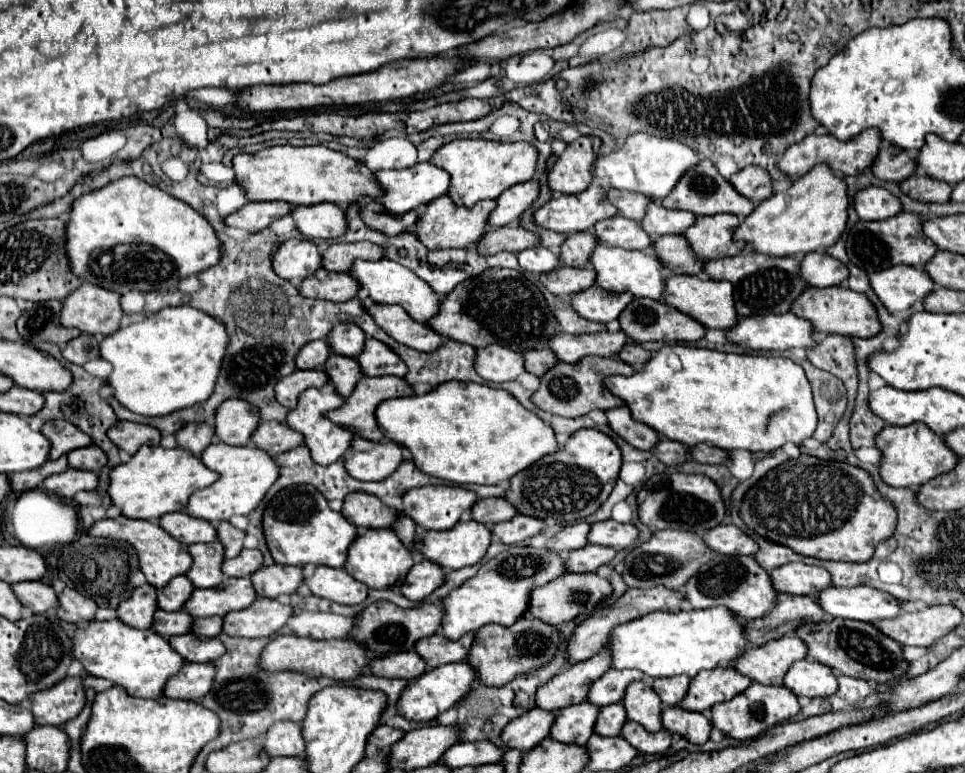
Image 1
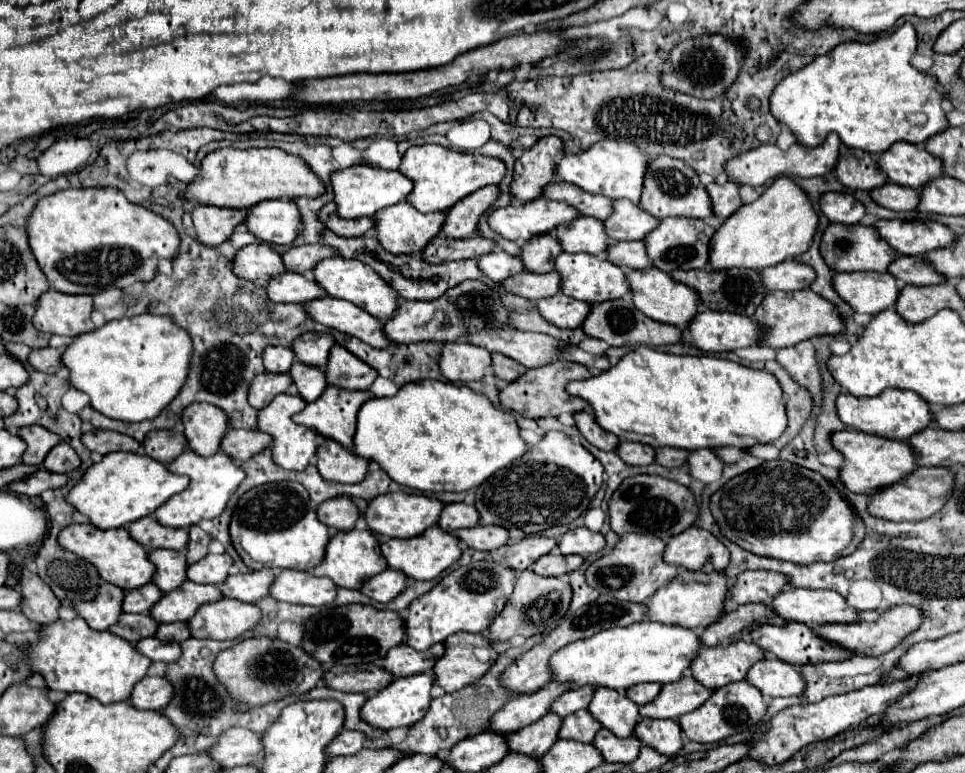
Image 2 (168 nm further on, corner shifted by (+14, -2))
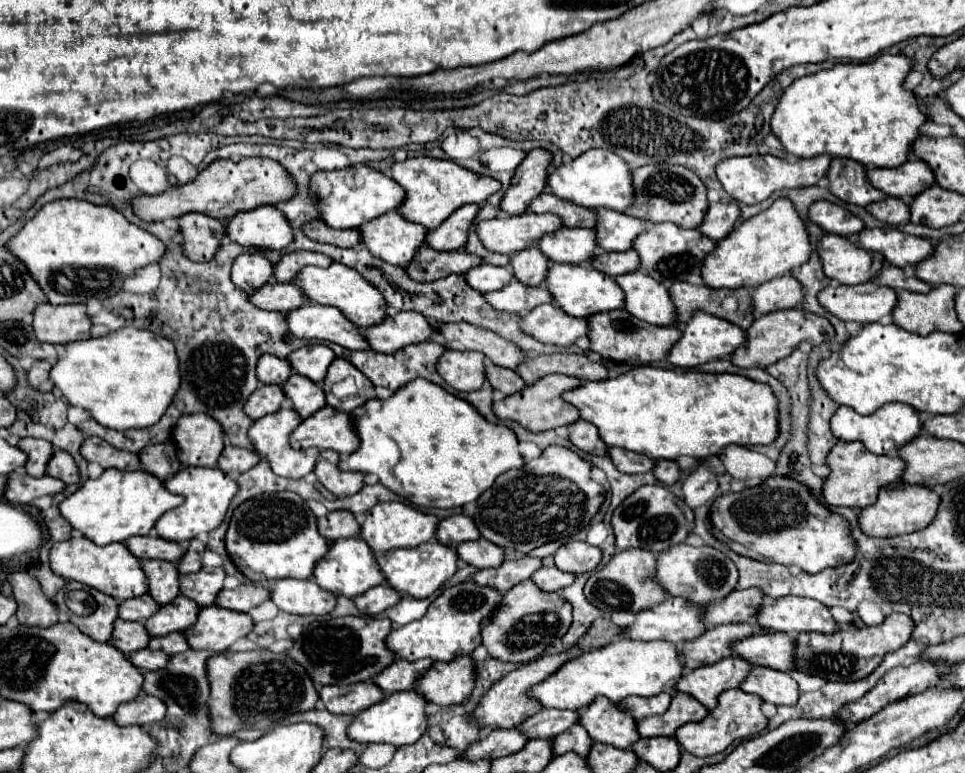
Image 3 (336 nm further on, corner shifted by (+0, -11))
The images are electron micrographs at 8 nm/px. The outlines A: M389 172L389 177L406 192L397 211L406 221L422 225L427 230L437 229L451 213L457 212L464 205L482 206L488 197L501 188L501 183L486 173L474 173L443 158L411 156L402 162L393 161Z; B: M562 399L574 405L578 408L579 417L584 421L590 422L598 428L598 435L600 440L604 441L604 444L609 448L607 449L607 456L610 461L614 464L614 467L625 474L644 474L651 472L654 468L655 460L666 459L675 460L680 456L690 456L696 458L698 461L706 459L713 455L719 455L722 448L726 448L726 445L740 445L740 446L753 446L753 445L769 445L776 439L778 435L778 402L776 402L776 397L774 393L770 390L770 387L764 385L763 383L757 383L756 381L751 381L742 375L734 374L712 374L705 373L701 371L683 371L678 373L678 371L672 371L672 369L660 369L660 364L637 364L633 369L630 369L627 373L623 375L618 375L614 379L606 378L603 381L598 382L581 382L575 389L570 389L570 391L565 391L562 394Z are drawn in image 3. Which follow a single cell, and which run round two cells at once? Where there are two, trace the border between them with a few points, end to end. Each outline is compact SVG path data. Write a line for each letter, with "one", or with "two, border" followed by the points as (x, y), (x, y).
A: one
B: two, border (609, 448), (611, 446), (626, 448), (649, 456), (654, 460)

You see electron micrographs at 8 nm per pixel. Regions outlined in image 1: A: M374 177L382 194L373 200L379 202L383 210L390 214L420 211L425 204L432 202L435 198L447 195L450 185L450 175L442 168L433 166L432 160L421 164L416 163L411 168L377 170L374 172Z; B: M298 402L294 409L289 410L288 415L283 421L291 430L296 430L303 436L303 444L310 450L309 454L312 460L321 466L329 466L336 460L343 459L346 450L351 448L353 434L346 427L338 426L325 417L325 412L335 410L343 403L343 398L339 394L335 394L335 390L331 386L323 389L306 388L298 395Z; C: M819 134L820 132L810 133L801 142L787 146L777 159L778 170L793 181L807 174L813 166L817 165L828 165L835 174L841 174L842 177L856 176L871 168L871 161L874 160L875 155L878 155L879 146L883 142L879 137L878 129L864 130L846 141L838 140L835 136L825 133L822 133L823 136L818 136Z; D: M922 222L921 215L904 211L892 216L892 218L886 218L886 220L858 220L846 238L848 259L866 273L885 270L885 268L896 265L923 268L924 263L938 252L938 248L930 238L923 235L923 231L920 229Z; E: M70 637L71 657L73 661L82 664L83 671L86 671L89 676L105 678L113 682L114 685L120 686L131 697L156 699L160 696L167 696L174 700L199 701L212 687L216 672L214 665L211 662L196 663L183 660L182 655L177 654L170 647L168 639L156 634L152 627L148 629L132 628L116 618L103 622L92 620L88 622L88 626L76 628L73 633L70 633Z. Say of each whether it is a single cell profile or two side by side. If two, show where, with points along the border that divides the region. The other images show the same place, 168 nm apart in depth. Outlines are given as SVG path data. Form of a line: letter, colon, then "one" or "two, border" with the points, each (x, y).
A: one
B: one
C: one
D: one
E: two, border (184, 660), (179, 670), (163, 685), (163, 695)

